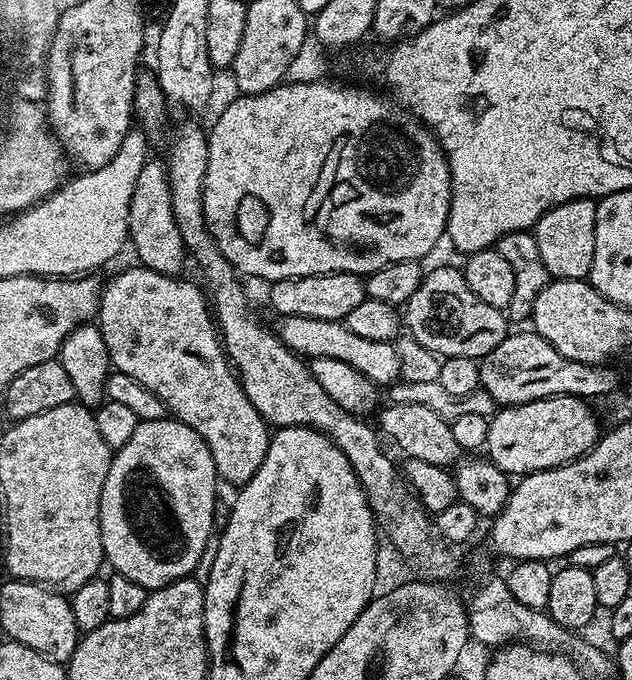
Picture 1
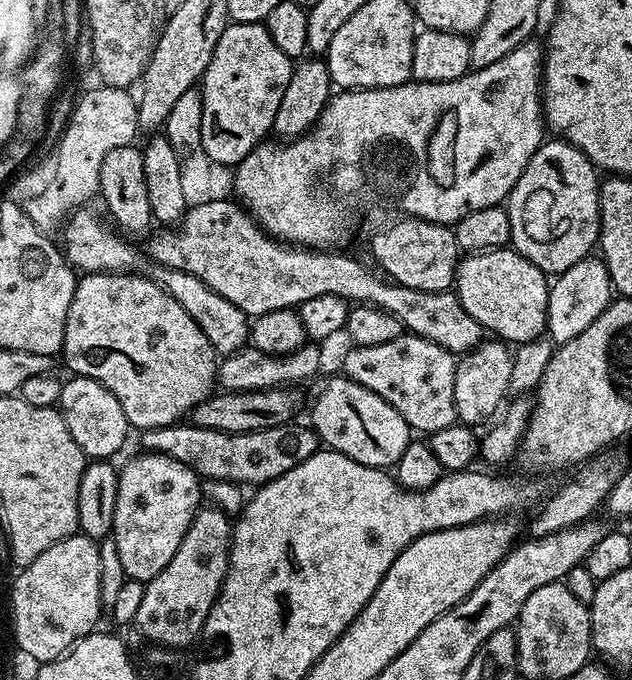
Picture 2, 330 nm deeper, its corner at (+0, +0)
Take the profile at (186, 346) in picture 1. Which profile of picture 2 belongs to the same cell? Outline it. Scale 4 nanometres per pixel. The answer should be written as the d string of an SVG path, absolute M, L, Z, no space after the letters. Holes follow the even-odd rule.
M89 272L77 279L70 310L66 314L62 360L63 356L65 362L68 363L67 371L69 373L94 378L102 386L106 386L106 390L110 390L110 394L114 394L114 398L118 398L118 402L122 402L122 410L126 410L128 423L136 430L167 428L168 425L177 423L181 418L187 417L184 416L187 412L189 415L203 400L207 400L209 396L213 395L218 384L218 354L212 349L212 343L206 338L206 334L202 334L198 322L194 322L194 318L190 318L190 314L186 314L186 310L182 310L182 306L166 289L161 288L152 280L148 280L145 276L130 272Z

